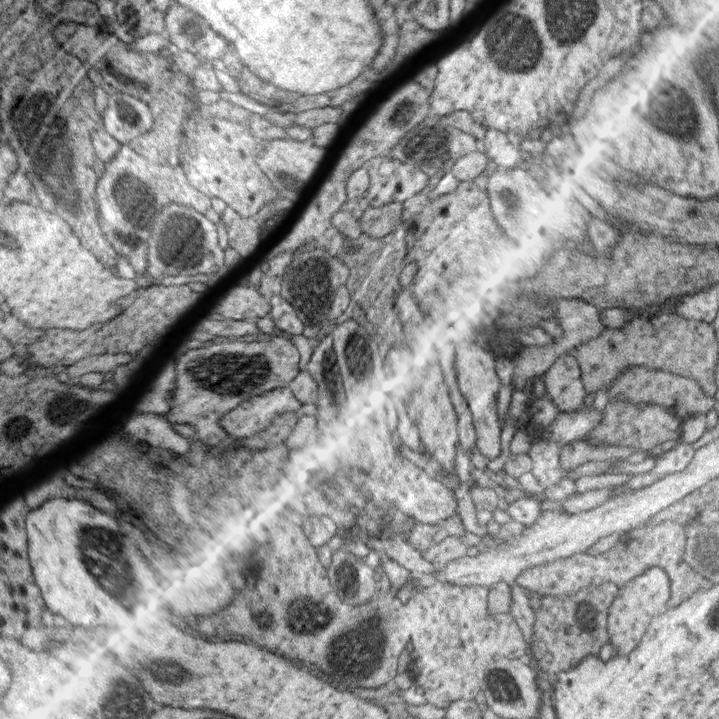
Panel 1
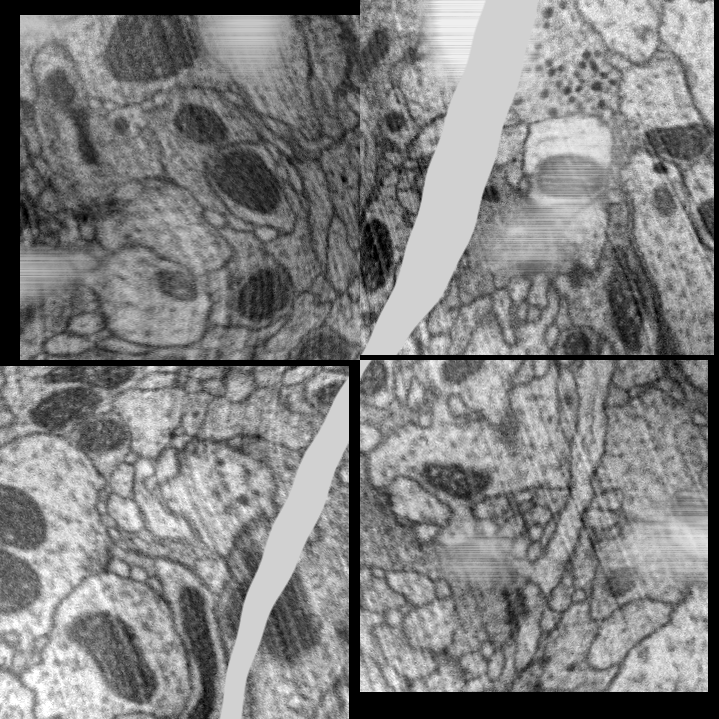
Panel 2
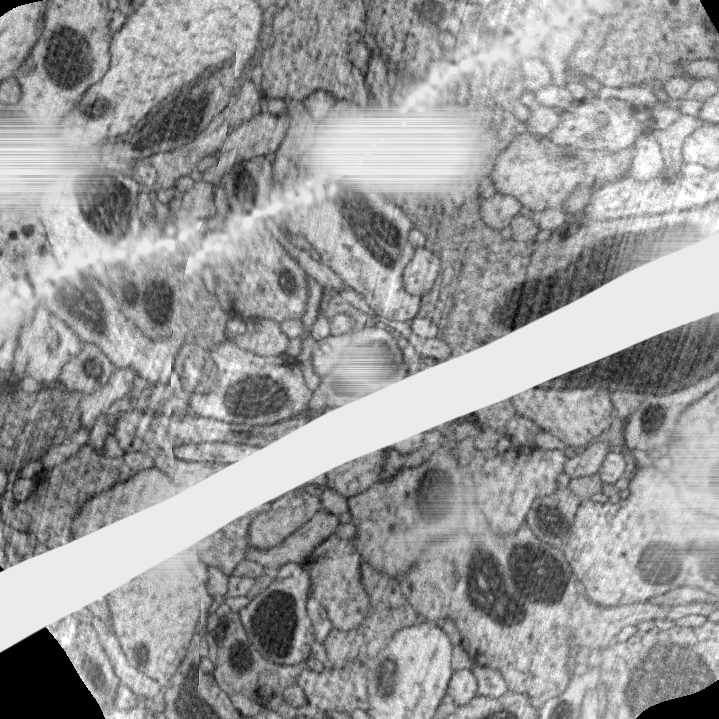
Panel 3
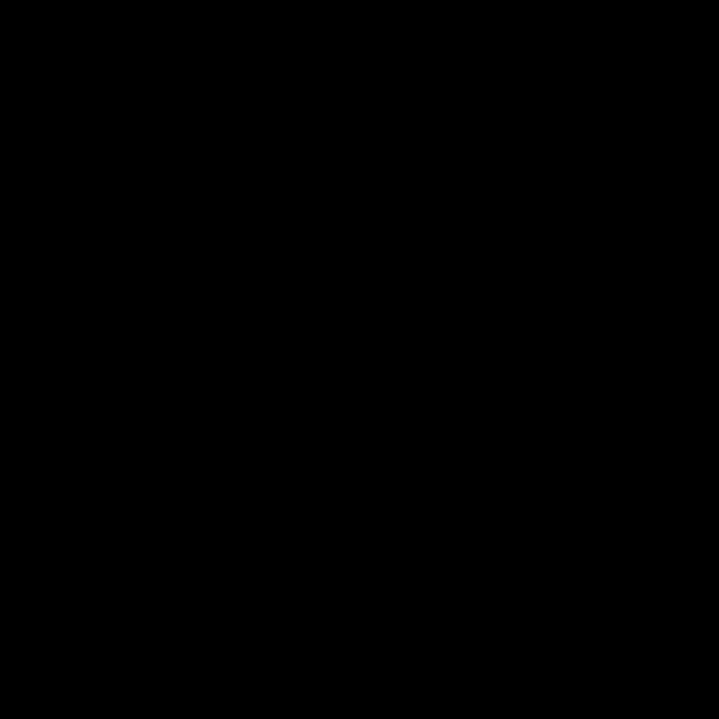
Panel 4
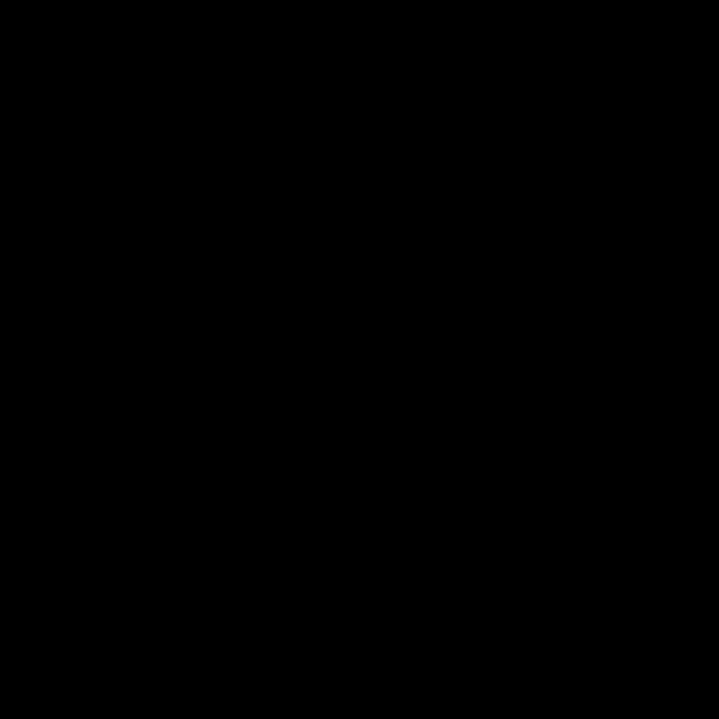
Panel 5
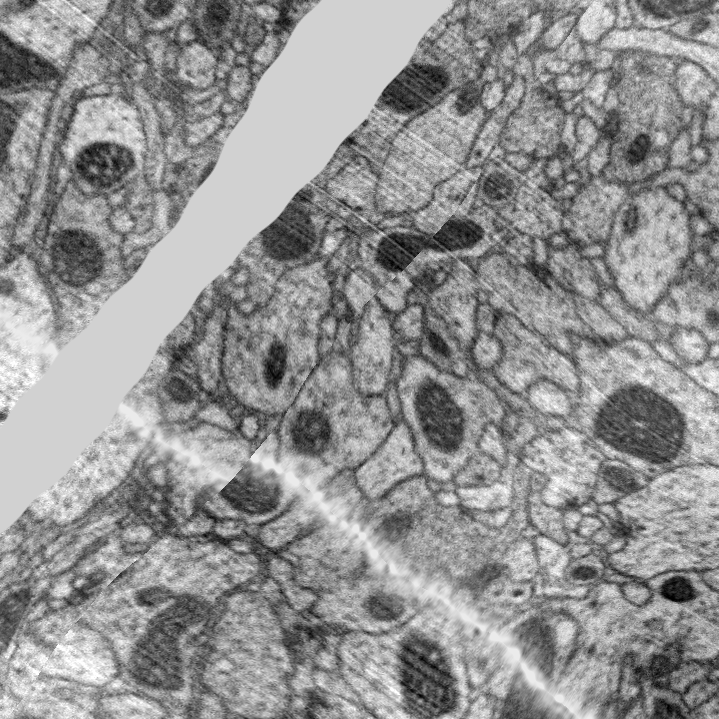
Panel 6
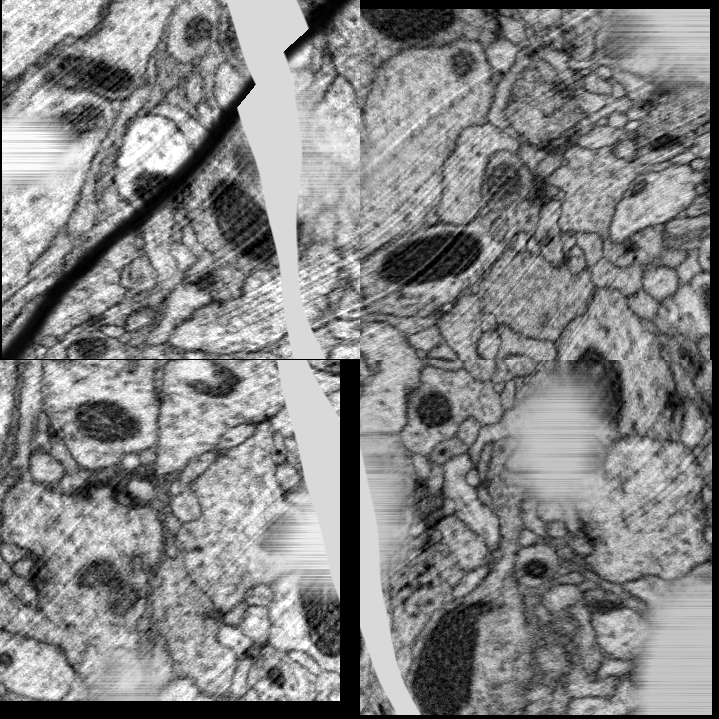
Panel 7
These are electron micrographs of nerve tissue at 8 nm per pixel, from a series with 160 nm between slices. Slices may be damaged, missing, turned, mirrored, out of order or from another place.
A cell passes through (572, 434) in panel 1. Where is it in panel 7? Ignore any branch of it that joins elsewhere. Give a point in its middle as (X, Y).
(325, 612)

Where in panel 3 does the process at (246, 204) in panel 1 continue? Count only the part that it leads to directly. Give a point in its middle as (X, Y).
(334, 691)

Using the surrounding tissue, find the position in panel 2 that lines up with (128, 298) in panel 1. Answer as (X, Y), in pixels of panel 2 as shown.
(278, 112)

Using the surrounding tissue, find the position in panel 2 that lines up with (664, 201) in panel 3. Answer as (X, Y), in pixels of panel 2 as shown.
(312, 713)

